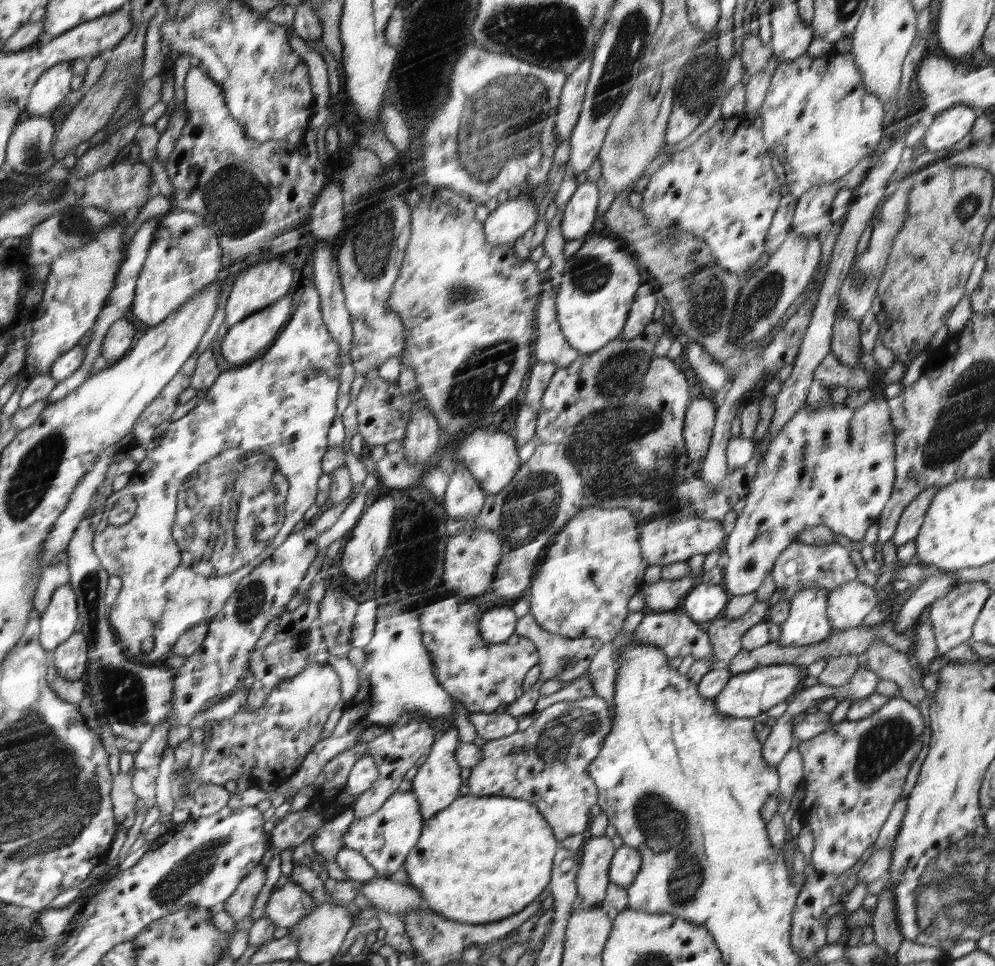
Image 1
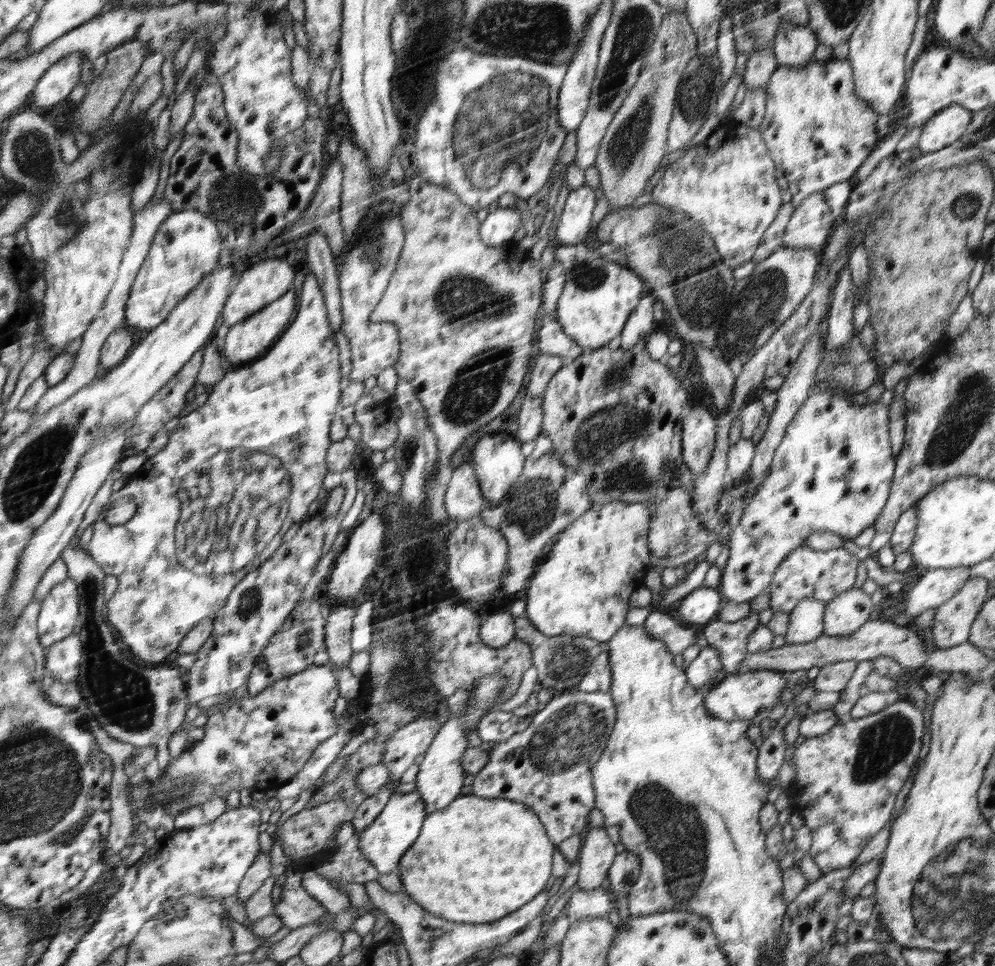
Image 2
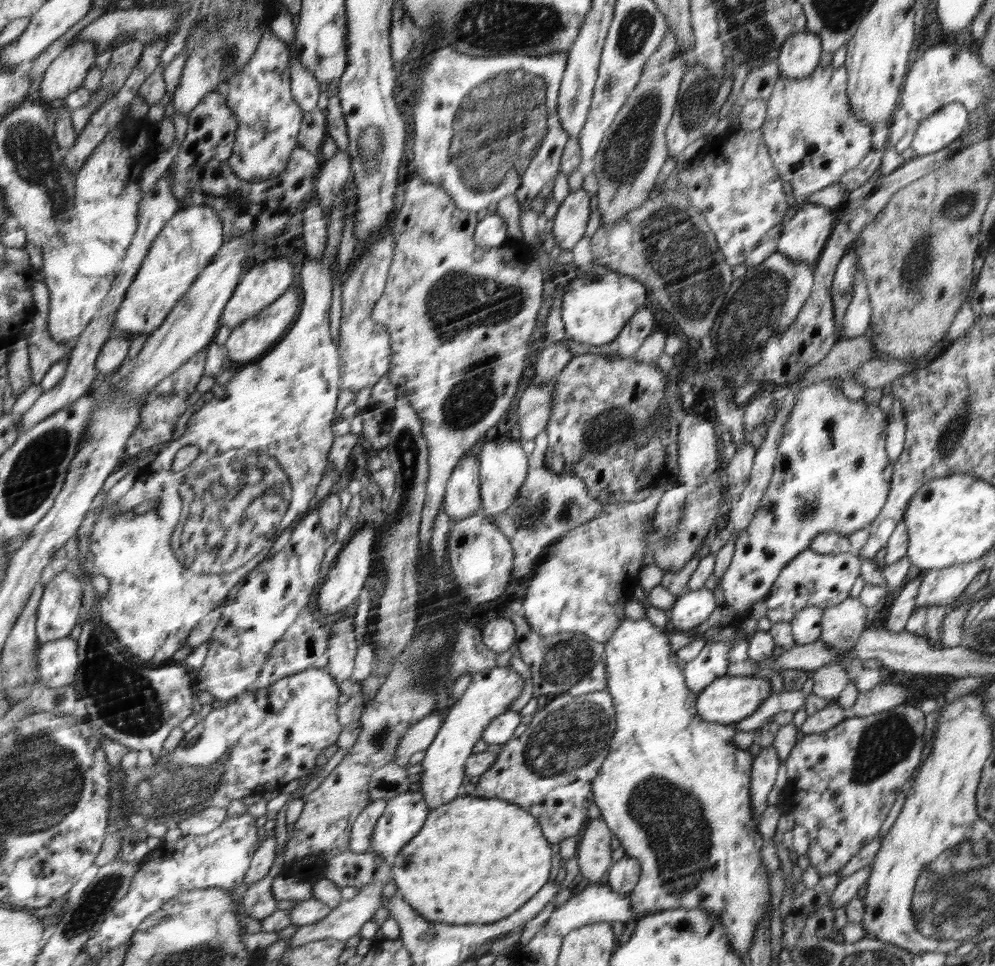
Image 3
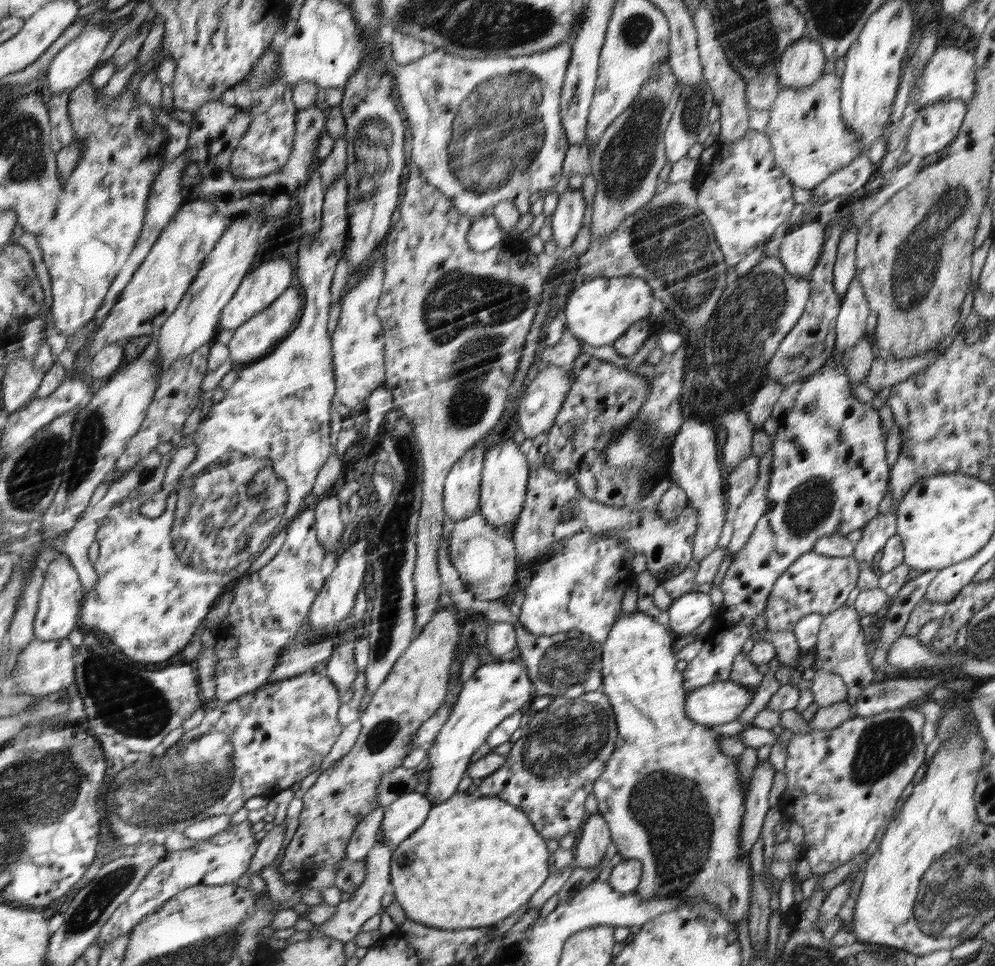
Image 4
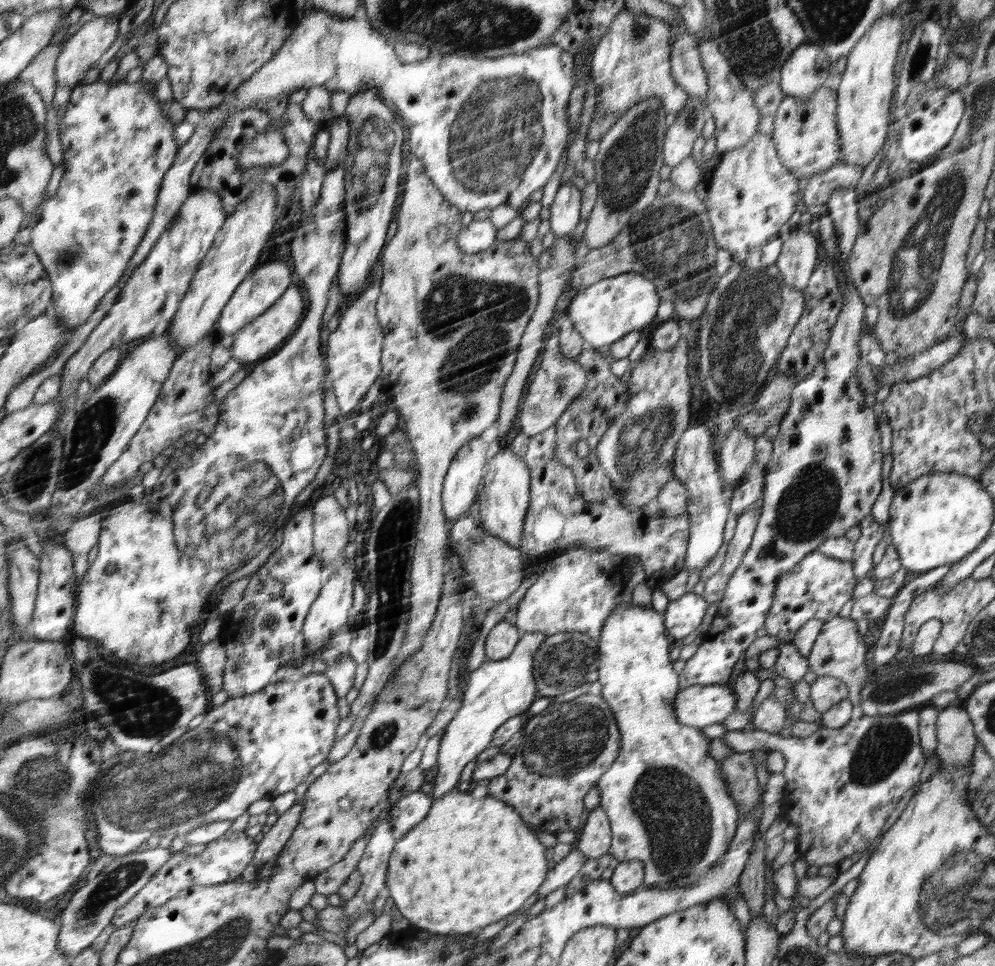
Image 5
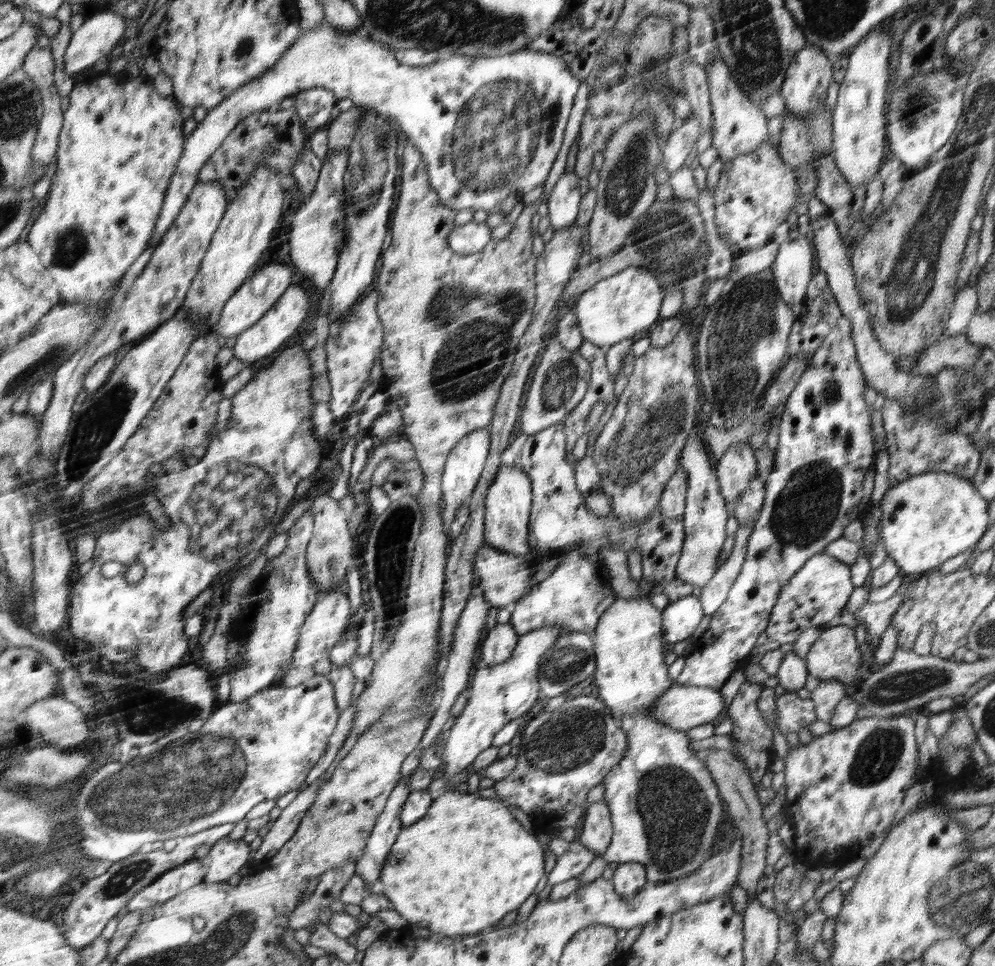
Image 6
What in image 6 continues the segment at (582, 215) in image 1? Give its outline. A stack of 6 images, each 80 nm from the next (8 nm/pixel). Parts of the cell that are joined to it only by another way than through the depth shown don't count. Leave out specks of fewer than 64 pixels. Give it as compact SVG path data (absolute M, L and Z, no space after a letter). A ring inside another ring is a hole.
M575 171L565 172L560 176L546 202L549 226L554 231L568 228L574 224L580 212L580 202L582 202Z

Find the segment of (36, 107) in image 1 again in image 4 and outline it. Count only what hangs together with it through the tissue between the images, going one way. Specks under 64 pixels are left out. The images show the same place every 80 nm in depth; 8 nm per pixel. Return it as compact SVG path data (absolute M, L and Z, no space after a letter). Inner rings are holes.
M88 24L49 64L47 95L68 93L78 88L80 82L92 74L108 42L110 32L106 28Z

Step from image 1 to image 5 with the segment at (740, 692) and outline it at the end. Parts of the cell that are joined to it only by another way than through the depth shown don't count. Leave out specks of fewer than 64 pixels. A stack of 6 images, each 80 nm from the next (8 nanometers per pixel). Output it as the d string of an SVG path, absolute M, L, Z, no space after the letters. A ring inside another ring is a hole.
M728 683L682 688L675 702L680 724L696 728L721 724L730 714L735 714L736 706L738 695L733 688L729 689Z

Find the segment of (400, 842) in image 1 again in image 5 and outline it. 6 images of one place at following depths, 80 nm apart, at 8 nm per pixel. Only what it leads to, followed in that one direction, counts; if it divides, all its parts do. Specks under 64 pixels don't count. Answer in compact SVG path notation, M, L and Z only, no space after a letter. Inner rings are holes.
M422 791L407 794L395 802L388 814L397 840L419 825L427 817L432 805L432 798Z

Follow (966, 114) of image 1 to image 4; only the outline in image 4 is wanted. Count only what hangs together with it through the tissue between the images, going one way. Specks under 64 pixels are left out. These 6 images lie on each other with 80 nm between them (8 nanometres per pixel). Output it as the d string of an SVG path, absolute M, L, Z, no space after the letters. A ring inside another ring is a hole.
M960 100L928 106L907 133L905 151L918 157L940 155L958 134L966 112L967 106Z

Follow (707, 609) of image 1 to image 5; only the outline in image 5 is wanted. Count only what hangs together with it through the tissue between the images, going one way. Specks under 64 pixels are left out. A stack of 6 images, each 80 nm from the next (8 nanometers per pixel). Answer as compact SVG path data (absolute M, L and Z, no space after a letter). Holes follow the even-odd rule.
M689 592L678 598L678 600L670 601L665 611L667 630L677 641L686 638L690 632L694 632L704 614L706 614L708 602L703 595Z

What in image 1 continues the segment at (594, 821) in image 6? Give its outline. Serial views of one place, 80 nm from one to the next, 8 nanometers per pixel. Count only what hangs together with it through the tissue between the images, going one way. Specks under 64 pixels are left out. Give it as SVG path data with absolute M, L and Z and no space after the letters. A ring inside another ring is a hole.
M590 837L584 842L575 883L586 906L602 902L610 884L610 868L616 849L611 838Z

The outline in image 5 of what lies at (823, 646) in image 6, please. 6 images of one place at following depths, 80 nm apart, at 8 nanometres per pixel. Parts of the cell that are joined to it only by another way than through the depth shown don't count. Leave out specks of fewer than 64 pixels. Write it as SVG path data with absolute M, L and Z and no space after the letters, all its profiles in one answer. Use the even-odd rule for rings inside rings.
M836 615L832 620L828 620L822 628L822 632L815 640L815 646L807 657L809 668L817 676L832 676L840 678L846 683L849 690L848 699L853 704L851 720L858 720L864 716L861 704L861 691L863 686L868 684L868 669L866 669L866 643L863 636L858 633L856 620L851 617L839 617Z

